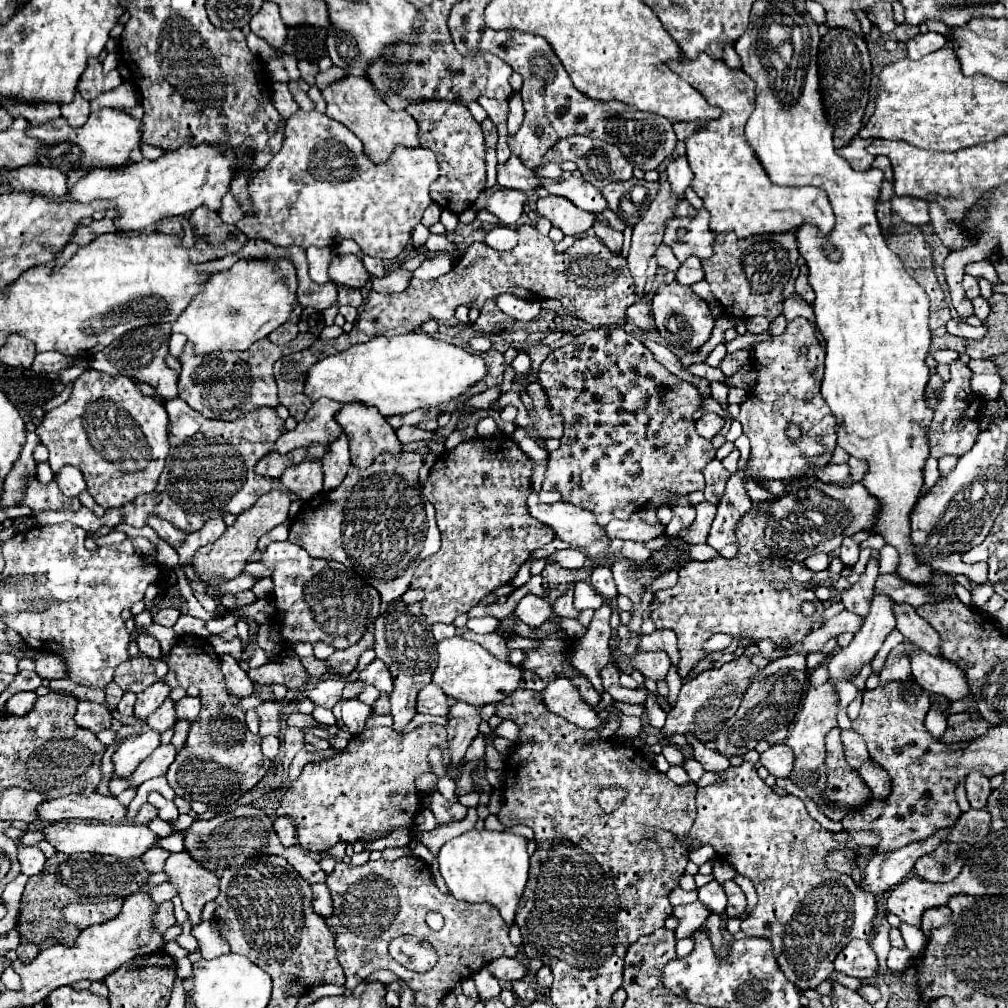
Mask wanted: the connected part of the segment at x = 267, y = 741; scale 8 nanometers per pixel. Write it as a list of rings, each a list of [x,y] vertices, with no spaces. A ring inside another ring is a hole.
[[[263,737],[261,749],[263,749],[265,757],[275,759],[275,755],[277,755],[277,751],[279,751],[279,739],[277,739],[277,737]]]

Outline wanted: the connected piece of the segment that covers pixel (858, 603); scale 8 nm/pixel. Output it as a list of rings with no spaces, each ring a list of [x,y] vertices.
[[[871,557],[865,567],[865,573],[859,575],[859,581],[849,589],[841,591],[841,601],[845,609],[865,617],[865,613],[869,613],[869,597],[873,597],[875,579],[877,579],[877,559]]]

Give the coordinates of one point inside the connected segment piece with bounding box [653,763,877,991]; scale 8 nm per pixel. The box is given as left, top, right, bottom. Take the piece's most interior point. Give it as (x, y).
(810, 912)

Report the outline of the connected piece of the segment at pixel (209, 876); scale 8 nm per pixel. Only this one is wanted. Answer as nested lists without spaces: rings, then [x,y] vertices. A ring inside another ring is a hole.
[[[185,851],[169,855],[163,871],[169,877],[169,883],[177,889],[183,909],[189,913],[191,927],[195,929],[201,923],[205,903],[213,901],[219,893],[217,873],[201,869],[201,865],[197,865],[197,861],[193,861]]]

